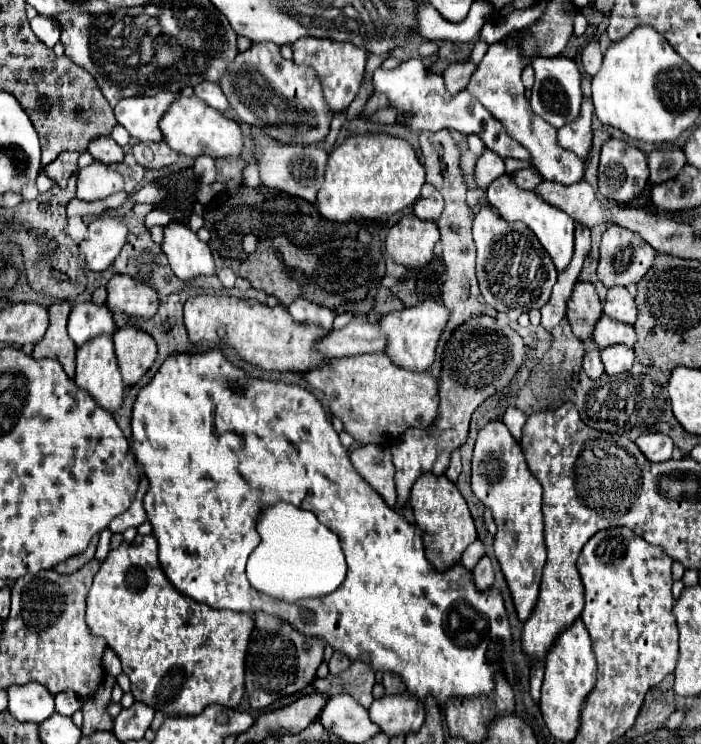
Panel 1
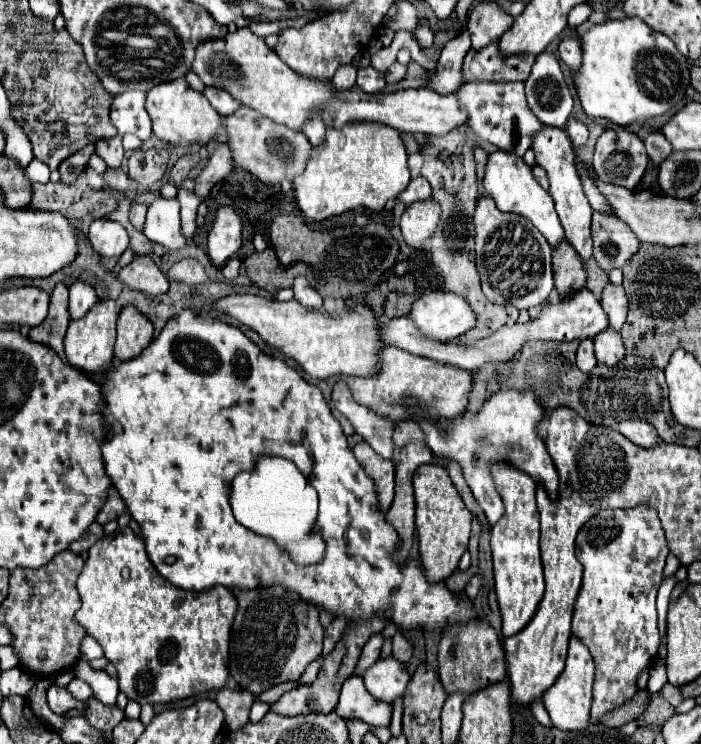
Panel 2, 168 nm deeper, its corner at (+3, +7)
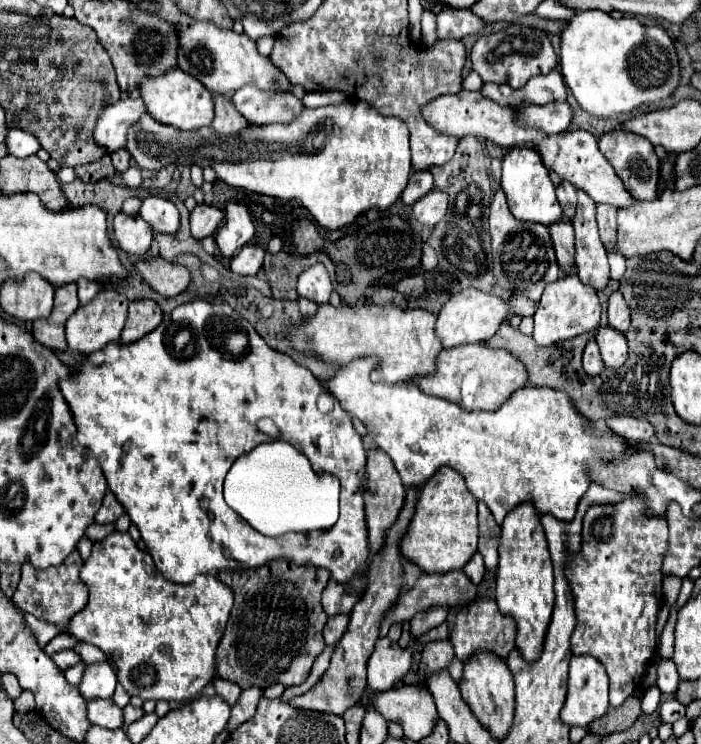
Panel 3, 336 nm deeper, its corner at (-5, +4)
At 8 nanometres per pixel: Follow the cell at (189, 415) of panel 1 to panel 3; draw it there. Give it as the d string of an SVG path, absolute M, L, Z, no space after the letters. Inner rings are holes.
M193 299L179 305L171 315L165 315L161 325L149 335L129 345L109 343L103 351L79 359L73 375L59 379L59 389L71 409L79 445L99 459L107 487L139 529L147 551L165 579L183 585L199 573L217 573L237 567L255 569L281 557L295 559L295 563L301 565L311 563L325 567L339 583L349 581L367 567L369 547L361 489L367 453L361 435L353 429L351 417L339 401L335 401L333 411L321 413L317 409L317 397L323 393L323 385L315 375L303 365L297 365L289 355L271 349L253 325L227 303ZM261 417L271 417L279 429L279 437L303 451L317 471L333 471L339 477L341 517L333 527L267 537L227 507L223 499L223 479L239 455L263 443L265 435L257 429ZM203 499L209 501L207 509L201 507ZM221 545L231 551L231 559L221 553Z

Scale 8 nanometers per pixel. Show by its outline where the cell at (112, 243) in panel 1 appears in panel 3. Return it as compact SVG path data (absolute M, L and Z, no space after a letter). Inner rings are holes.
M127 213L115 215L113 235L119 247L131 257L143 257L153 241L153 229L139 217L131 217Z

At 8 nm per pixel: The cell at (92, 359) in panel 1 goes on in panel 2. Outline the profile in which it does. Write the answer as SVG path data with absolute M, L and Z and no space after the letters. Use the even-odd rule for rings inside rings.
M105 300L95 304L83 320L71 320L65 336L65 356L67 362L87 374L105 374L113 364L113 346L115 346L115 322L117 322L117 304Z

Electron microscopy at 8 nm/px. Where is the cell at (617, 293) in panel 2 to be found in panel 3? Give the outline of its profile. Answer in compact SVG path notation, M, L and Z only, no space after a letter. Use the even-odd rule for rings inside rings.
M615 291L611 297L609 297L609 325L621 333L625 333L629 329L629 315L631 315L631 309L627 307L623 295L619 291Z

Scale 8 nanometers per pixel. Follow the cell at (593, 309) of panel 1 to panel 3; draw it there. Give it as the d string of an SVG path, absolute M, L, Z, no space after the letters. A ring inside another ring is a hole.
M559 219L555 223L551 223L549 227L549 233L551 233L551 241L553 241L553 249L555 249L555 255L557 255L557 263L561 267L563 273L567 271L573 271L573 239L575 239L575 233L573 233L573 225L569 219Z

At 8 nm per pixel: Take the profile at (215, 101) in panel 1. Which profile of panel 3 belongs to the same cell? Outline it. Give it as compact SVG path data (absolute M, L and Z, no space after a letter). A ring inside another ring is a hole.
M253 85L241 87L233 95L233 105L237 111L255 125L265 123L287 123L299 115L303 103L293 95L269 95Z

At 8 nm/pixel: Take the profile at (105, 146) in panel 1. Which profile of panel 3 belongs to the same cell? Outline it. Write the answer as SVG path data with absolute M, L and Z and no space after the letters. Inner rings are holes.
M119 149L119 151L115 151L115 153L111 155L111 159L113 159L113 165L115 165L115 169L117 169L119 173L123 173L123 171L127 171L127 169L129 169L131 155L129 155L125 149Z

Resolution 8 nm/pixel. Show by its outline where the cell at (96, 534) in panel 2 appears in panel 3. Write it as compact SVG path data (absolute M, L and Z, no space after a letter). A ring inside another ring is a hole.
M93 523L89 529L87 529L87 537L91 541L99 541L99 539L105 539L109 533L115 531L115 525L99 525L99 523Z

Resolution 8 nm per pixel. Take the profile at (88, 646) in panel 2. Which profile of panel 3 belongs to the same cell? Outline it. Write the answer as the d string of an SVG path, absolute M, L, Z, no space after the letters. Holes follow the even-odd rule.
M63 633L63 635L57 635L57 637L45 647L45 653L47 653L47 655L53 655L53 653L57 653L57 651L61 651L61 649L73 649L75 643L77 643L75 637Z

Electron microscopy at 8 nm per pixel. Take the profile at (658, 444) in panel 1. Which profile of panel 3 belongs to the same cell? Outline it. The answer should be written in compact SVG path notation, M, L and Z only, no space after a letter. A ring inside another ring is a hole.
M611 415L611 417L605 417L605 423L609 425L609 429L627 439L627 441L639 441L639 443L647 443L653 439L655 431L653 427L643 421L643 419L635 419L635 417L625 417L625 415Z

